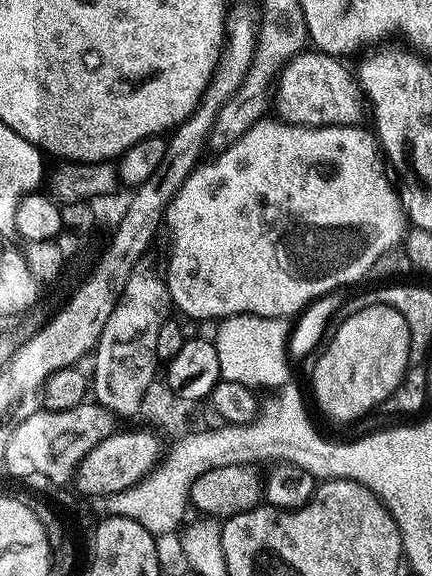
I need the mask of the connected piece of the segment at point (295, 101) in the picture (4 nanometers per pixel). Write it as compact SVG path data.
M305 49L302 50L301 54L297 55L295 58L290 59L284 67L281 68L281 74L276 76L275 87L277 83L277 111L279 114L280 122L283 123L294 123L297 127L348 127L350 125L357 125L362 122L361 120L361 107L363 111L363 96L361 94L360 88L357 85L357 81L352 70L349 71L344 67L342 60L335 55L326 55L323 51L318 51L316 49Z

